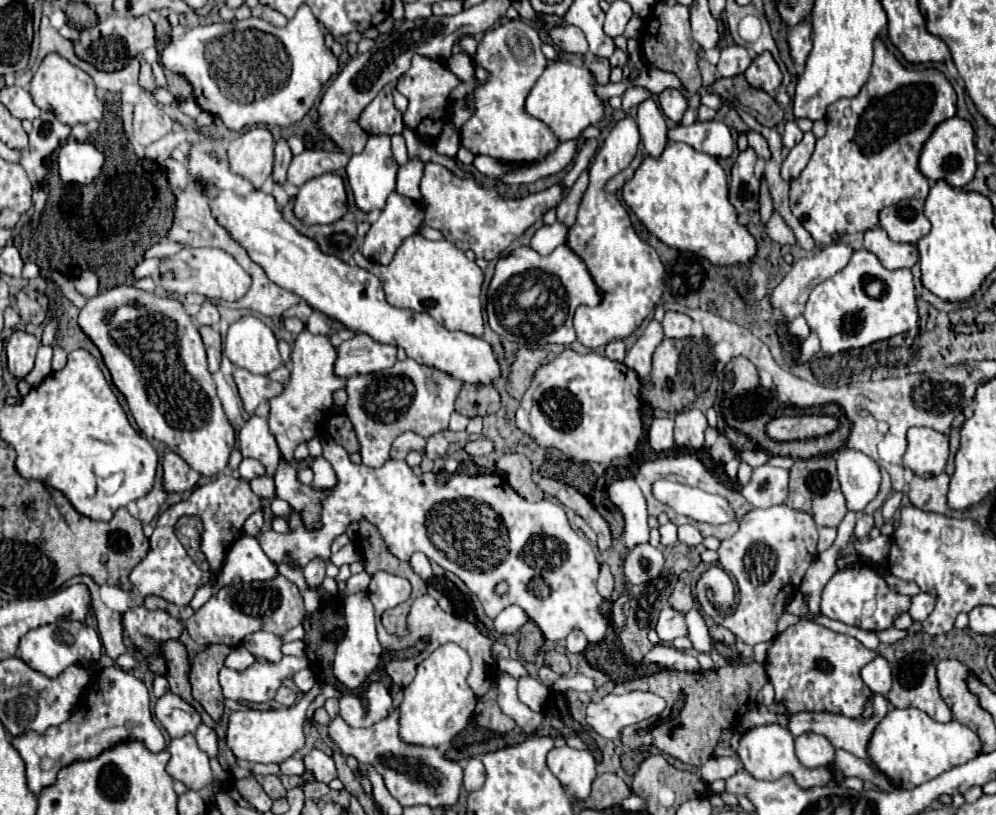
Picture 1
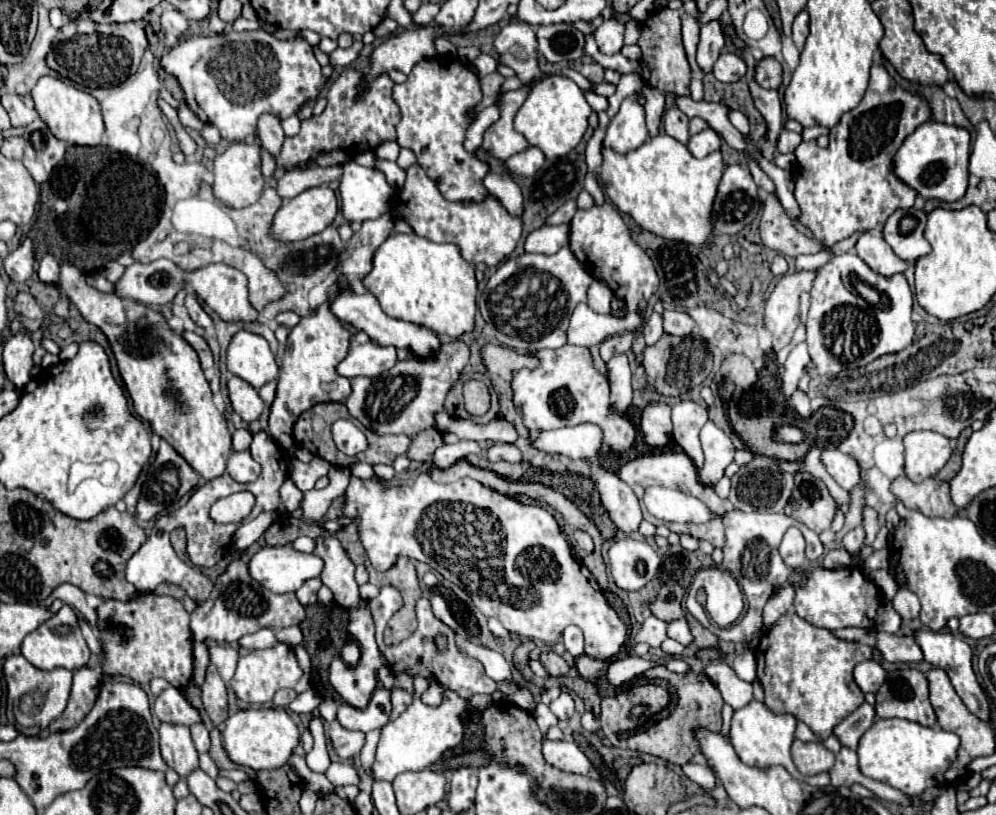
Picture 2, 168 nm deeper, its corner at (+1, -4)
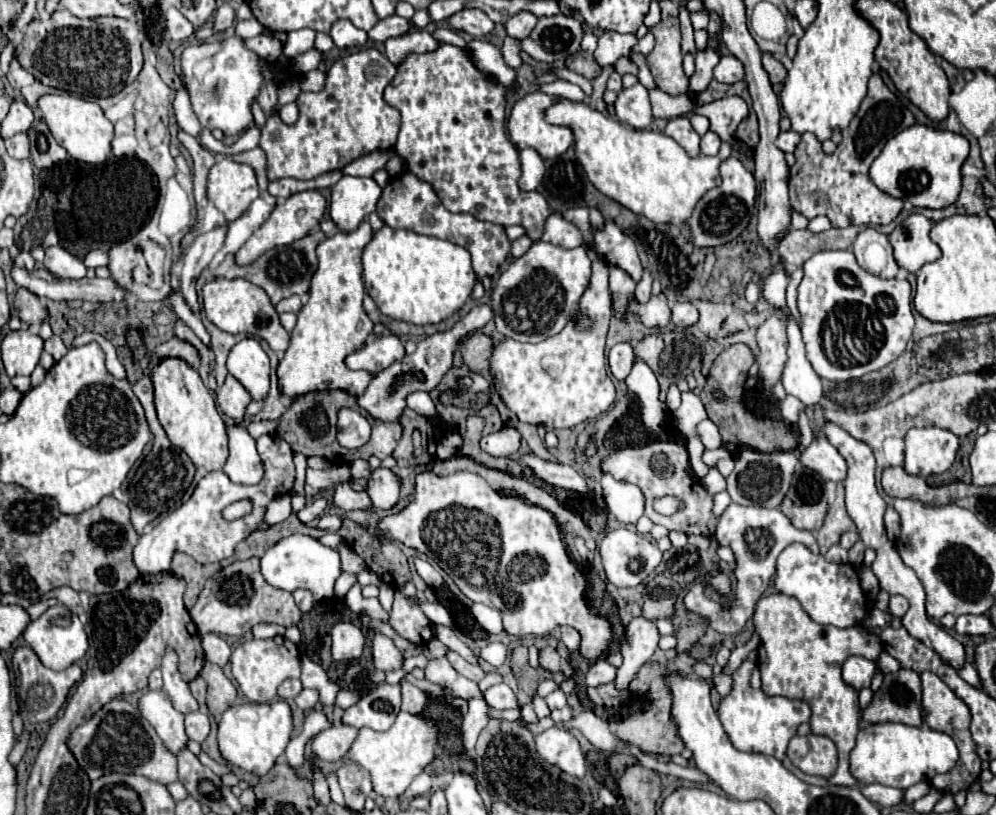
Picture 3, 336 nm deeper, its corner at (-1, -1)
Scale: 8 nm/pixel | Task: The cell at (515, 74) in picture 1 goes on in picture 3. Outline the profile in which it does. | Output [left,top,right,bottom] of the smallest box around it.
[506,12,536,40]

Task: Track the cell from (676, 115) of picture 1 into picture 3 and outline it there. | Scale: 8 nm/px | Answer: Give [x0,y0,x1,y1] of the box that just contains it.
[664,116,700,156]

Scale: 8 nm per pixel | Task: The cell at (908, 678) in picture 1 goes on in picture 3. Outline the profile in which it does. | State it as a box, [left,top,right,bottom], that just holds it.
[862,668,922,726]

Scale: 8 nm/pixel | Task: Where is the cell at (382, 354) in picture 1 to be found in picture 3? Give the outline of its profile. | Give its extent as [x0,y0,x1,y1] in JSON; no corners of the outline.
[344,334,404,372]

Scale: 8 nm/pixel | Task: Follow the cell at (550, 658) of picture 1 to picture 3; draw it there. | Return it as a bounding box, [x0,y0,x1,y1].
[540,646,572,676]

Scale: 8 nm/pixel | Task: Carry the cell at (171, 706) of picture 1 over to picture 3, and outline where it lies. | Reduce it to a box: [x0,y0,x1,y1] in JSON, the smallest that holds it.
[162,650,198,714]

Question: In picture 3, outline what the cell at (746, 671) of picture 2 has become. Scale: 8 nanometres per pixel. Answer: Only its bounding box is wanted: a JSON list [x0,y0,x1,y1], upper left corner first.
[718,658,828,786]

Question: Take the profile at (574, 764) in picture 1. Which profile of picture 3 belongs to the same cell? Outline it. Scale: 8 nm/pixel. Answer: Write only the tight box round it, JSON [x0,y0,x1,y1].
[536,728,586,778]

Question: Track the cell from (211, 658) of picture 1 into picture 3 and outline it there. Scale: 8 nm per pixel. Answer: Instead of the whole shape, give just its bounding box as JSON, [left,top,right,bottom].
[200,662,236,720]

